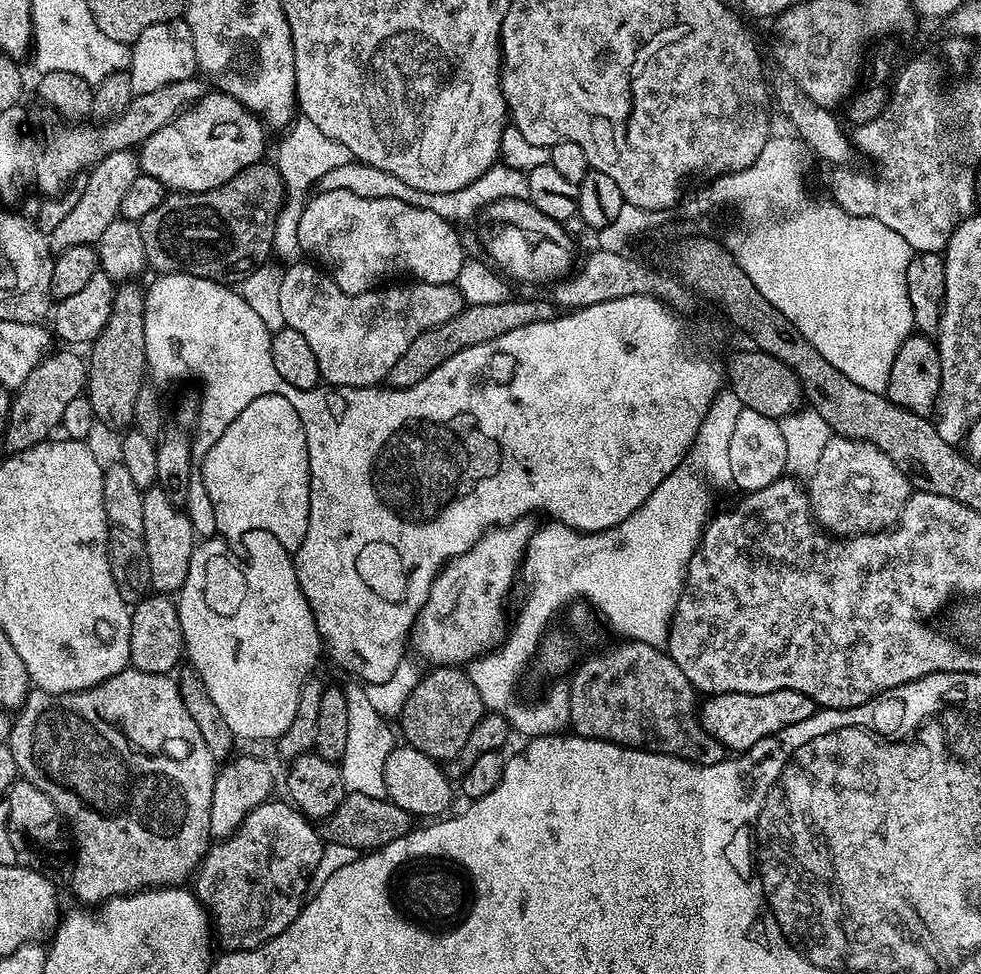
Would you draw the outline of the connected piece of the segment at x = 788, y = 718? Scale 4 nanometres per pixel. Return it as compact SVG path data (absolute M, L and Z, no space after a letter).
M774 690L770 694L727 692L721 696L709 695L705 700L708 701L705 704L703 701L698 708L702 726L715 740L722 742L725 749L736 754L748 751L786 726L794 726L794 722L806 722L806 718L818 711L818 705L798 690Z

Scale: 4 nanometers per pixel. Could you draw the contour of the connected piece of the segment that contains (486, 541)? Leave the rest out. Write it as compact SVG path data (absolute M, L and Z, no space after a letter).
M513 522L490 528L466 554L455 556L441 568L436 576L436 581L432 583L428 600L422 606L410 633L411 643L413 645L416 643L421 658L429 660L429 665L463 665L465 663L464 656L468 656L467 658L475 657L481 651L479 648L483 644L488 644L491 640L496 639L499 641L505 635L504 599L507 598L508 591L512 588L512 579L515 576L517 579L518 573L521 571L524 551L528 548L533 531L533 525L528 525L528 522Z

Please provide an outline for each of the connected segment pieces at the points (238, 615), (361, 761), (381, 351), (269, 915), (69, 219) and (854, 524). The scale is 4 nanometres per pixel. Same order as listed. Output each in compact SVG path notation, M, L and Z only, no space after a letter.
M265 532L251 533L248 544L248 560L243 560L240 556L235 556L227 548L225 541L220 538L208 538L203 542L197 543L192 549L192 557L186 570L184 585L180 587L178 593L178 611L180 617L181 634L183 636L183 651L186 653L186 660L192 663L194 671L200 675L200 680L204 683L203 691L210 697L218 714L230 726L233 737L244 740L272 740L279 741L281 734L288 729L294 722L296 711L298 710L298 698L305 680L313 675L312 667L320 660L322 656L322 637L319 630L316 629L316 619L306 602L306 598L300 589L300 583L296 577L296 565L289 549L274 538L274 534Z
M360 682L343 685L346 694L346 750L338 762L348 792L361 792L370 798L385 799L383 766L386 756L394 747L389 721L374 710L370 698L366 698L366 687Z
M307 263L296 264L293 268L282 272L278 290L278 306L282 312L284 324L298 330L298 334L302 334L302 338L306 338L310 350L314 350L314 358L318 362L321 377L332 386L369 387L368 372L387 374L390 366L394 366L394 362L398 362L398 358L402 358L402 354L406 354L410 342L414 342L414 338L418 338L418 334L454 318L456 313L466 307L465 300L455 284L404 282L401 283L404 284L401 288L384 286L366 294L348 296L333 282L332 277L321 271L315 263Z
M276 799L250 809L232 835L217 839L216 845L205 851L195 873L194 895L210 917L215 939L217 936L228 950L261 948L266 941L273 940L282 934L282 930L289 928L306 903L304 891L308 888L308 879L324 856L324 844L316 833L317 825L299 808Z
M132 150L114 152L92 165L86 176L86 190L82 190L82 198L78 198L74 210L70 210L70 214L66 214L66 218L62 218L62 222L58 222L58 226L54 226L50 233L53 249L95 245L102 230L106 230L106 226L119 217L123 194L137 175L138 156Z
M833 434L822 450L822 458L818 458L818 466L812 472L807 493L810 497L810 512L817 525L825 533L836 538L858 536L865 532L883 532L891 529L900 519L900 512L910 495L910 481L882 450L870 446L861 440L851 440Z

